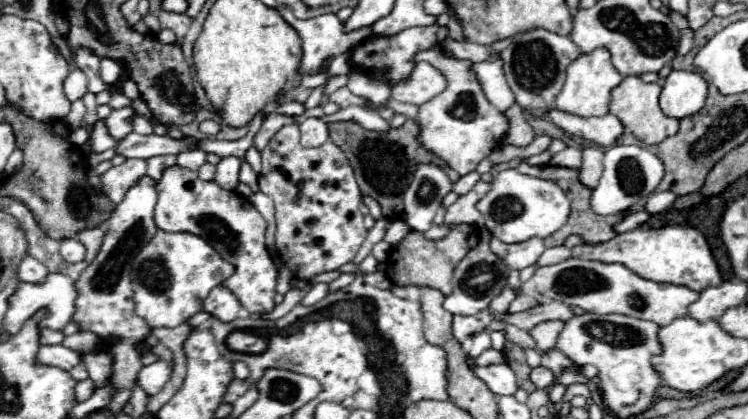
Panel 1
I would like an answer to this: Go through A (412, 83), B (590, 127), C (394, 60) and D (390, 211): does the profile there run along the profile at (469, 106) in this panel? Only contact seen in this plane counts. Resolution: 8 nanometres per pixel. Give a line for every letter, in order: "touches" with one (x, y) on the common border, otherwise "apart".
A: touches (443, 75)
B: apart
C: touches (428, 47)
D: touches (433, 151)

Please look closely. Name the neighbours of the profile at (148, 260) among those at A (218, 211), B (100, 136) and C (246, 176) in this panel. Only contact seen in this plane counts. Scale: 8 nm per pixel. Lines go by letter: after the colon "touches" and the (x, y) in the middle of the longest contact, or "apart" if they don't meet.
A: touches (209, 243)
B: apart
C: apart

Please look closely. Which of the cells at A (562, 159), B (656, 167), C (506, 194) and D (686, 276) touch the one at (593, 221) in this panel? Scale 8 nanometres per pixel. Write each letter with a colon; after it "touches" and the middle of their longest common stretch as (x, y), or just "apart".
A: touches (563, 166)
B: touches (598, 213)
C: touches (561, 189)
D: touches (600, 243)

